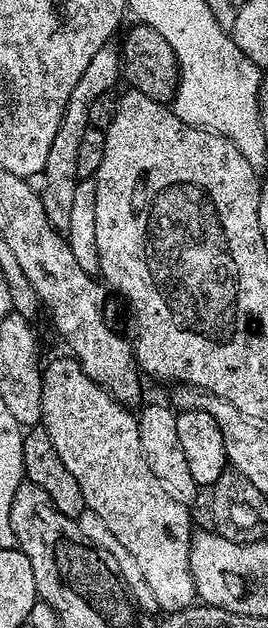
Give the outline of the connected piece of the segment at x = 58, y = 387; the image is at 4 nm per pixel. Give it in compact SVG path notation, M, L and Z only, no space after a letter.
M72 357L54 359L41 368L43 385L43 407L41 426L45 427L48 437L52 437L52 445L56 445L56 453L60 453L60 461L64 461L68 473L76 477L76 485L80 485L80 493L84 493L86 506L92 513L100 513L100 517L112 529L116 541L136 557L136 565L140 565L140 573L144 573L144 581L148 581L148 589L152 589L155 604L163 607L163 612L182 611L185 607L193 607L196 603L194 581L190 568L190 527L191 508L185 503L168 497L160 486L160 481L152 477L152 469L148 469L148 461L140 445L140 429L135 412L123 405L103 389L99 383L92 381L88 373Z

